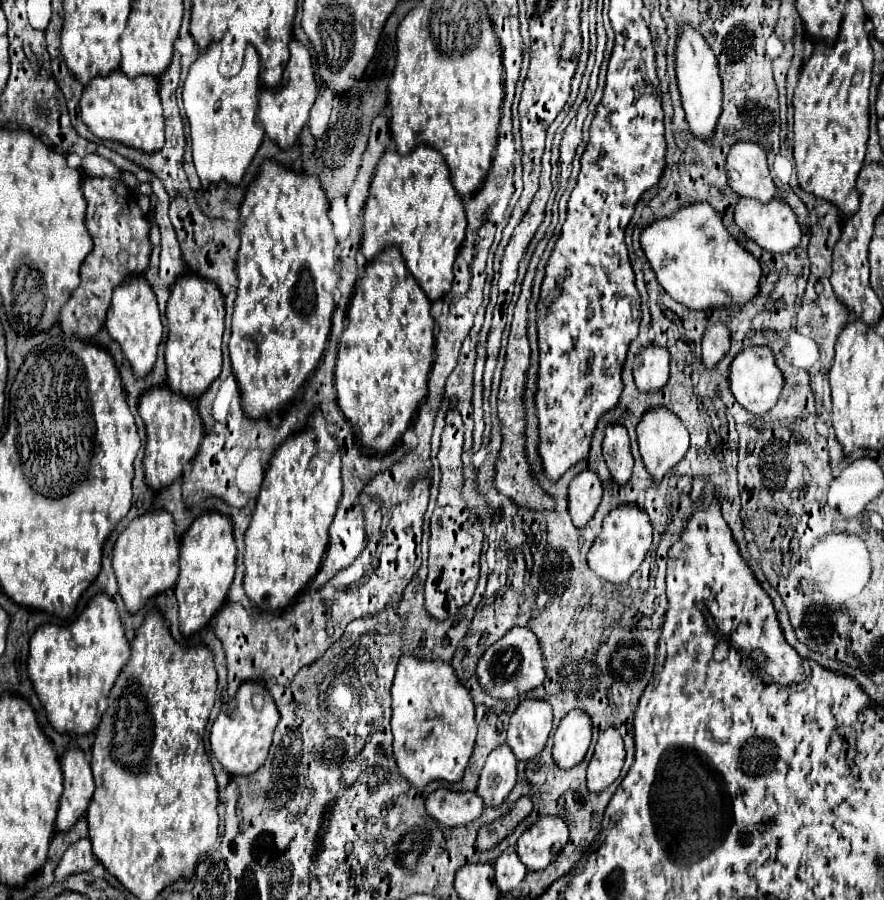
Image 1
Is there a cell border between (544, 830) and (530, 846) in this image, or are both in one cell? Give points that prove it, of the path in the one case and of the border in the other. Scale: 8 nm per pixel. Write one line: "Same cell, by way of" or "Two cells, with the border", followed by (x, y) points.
Same cell, by way of (541, 842)

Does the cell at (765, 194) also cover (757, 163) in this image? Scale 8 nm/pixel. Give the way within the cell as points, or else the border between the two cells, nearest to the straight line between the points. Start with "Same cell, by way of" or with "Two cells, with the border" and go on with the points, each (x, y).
Same cell, by way of (755, 178)

